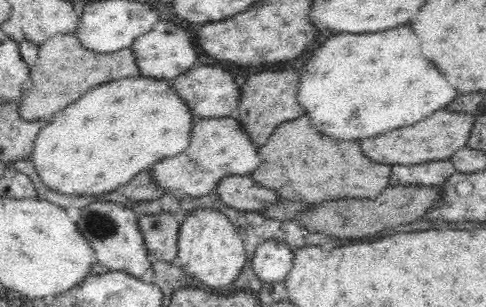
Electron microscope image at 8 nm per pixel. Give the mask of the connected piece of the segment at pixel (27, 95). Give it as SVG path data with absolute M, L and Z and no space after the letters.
M74 33L55 35L46 39L41 46L38 46L36 62L28 70L27 87L24 88L17 102L19 117L30 122L50 119L56 111L63 109L69 103L73 103L75 99L79 99L79 95L85 95L87 91L96 85L109 83L121 78L140 76L139 68L136 66L135 58L130 48L114 51L111 54L95 53L85 49Z

